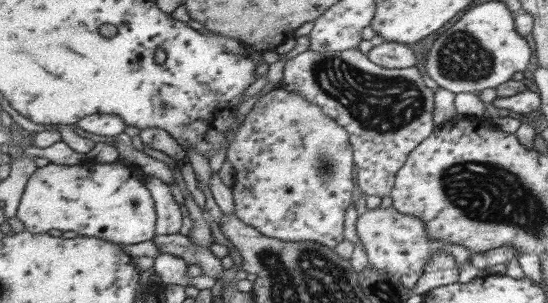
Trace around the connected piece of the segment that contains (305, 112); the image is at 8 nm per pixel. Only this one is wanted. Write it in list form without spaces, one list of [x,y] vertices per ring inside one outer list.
[[[284,56],[270,64],[265,74],[268,84],[276,89],[256,102],[227,150],[236,171],[232,186],[236,215],[265,236],[293,242],[313,241],[335,248],[345,240],[345,214],[355,192],[355,180],[351,180],[355,178],[354,145],[347,129],[327,116],[319,105],[307,101],[303,93],[284,87]]]

